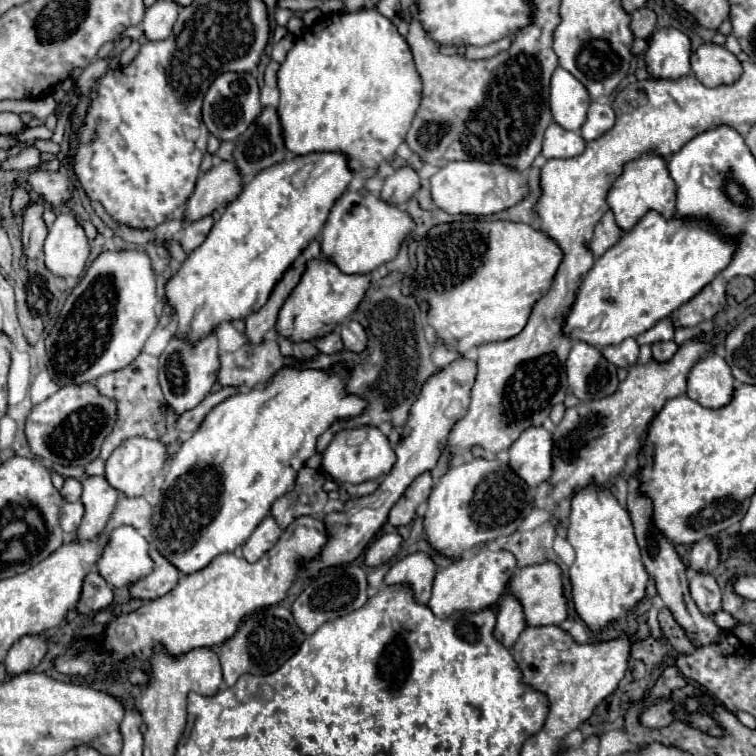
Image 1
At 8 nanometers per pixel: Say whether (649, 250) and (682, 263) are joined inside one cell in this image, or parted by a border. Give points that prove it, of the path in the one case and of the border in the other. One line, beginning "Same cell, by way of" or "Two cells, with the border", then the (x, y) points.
Same cell, by way of (667, 273)

